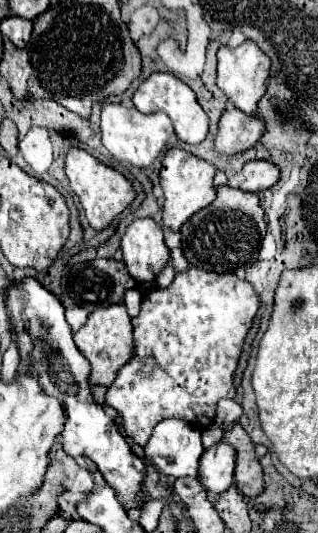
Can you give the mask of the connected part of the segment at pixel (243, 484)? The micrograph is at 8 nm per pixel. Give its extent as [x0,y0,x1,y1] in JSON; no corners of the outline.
[227,423,263,497]

